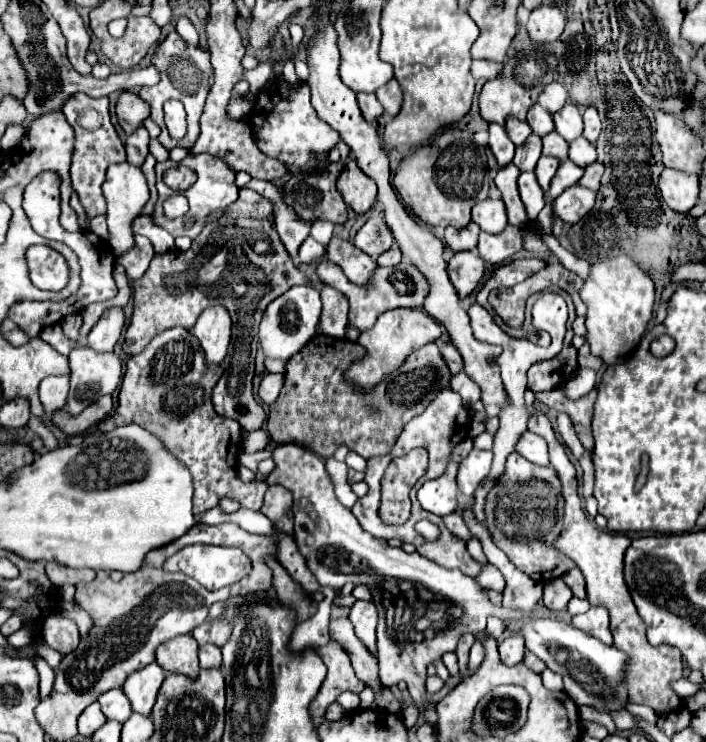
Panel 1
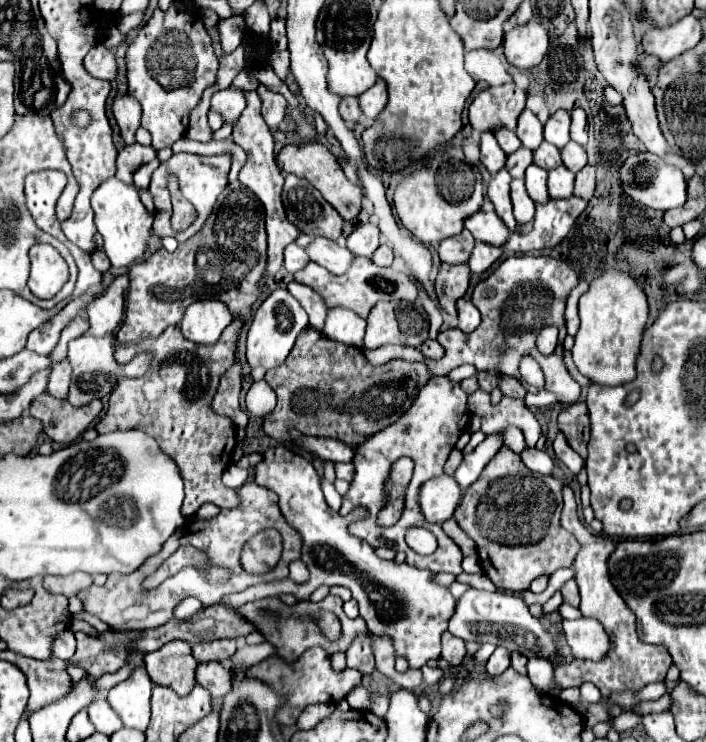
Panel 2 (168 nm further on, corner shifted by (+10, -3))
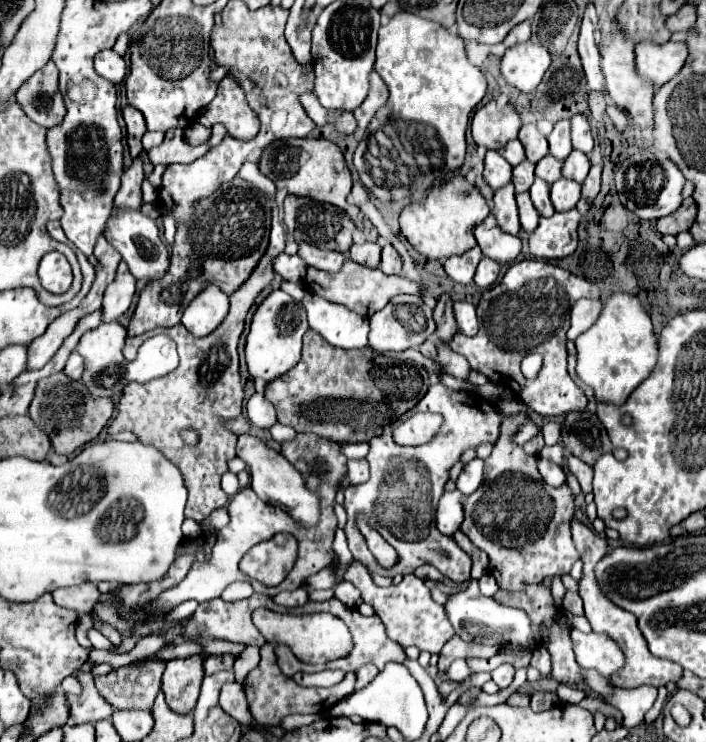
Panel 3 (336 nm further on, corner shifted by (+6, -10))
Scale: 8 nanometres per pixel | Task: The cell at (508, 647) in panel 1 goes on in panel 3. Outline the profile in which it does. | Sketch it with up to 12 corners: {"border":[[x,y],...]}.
{"border":[[508,663],[492,671],[492,681],[500,689],[510,687],[514,667]]}

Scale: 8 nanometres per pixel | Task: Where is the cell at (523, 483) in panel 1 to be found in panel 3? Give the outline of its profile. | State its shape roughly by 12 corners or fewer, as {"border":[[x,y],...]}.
{"border":[[502,417],[460,527],[498,587],[570,573],[580,559],[564,487],[542,481]]}

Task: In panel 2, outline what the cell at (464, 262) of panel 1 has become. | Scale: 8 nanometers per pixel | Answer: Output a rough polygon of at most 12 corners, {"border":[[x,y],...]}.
{"border":[[442,264],[436,294],[442,312],[456,316],[470,268]]}

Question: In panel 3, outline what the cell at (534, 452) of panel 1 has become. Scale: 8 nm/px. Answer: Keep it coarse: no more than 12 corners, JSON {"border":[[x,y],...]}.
{"border":[[538,461],[542,479],[552,487],[560,487],[566,479],[562,469],[552,461]]}

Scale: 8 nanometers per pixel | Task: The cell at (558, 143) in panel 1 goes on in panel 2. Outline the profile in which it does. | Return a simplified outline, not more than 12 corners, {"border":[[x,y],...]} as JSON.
{"border":[[548,142],[534,150],[534,164],[552,170],[562,164],[560,150]]}

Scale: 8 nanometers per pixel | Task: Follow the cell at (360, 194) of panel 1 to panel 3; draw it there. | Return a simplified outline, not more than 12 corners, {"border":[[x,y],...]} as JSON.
{"border":[[276,139],[258,169],[290,195],[344,207],[350,169],[328,139]]}

